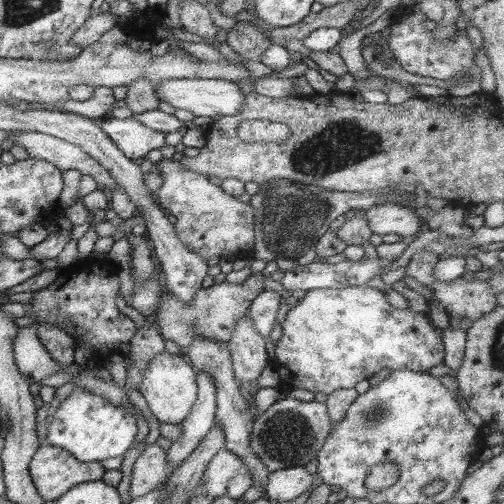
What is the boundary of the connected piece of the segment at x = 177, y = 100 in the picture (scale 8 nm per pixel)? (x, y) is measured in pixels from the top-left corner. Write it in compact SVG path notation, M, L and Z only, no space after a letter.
M163 80L161 86L157 86L157 98L171 104L173 108L183 108L193 112L195 116L209 116L213 118L215 114L219 116L235 116L241 112L245 98L241 92L241 86L237 86L235 82L227 82L227 80Z

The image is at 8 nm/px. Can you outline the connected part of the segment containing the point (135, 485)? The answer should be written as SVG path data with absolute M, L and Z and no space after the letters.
M157 444L147 446L141 456L133 462L129 478L127 478L127 494L131 500L147 494L157 484L161 484L167 476L167 464L165 464L165 450Z

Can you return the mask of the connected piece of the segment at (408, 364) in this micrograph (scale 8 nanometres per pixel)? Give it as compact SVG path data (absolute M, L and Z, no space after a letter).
M365 284L347 288L313 288L307 290L305 296L297 300L297 304L285 314L281 324L281 338L275 344L273 364L281 374L281 380L289 378L295 390L329 396L337 388L355 388L359 382L369 380L383 370L411 370L417 374L429 374L429 370L443 364L445 358L441 334L443 330L435 328L429 312L393 308L385 298L385 292L377 292Z

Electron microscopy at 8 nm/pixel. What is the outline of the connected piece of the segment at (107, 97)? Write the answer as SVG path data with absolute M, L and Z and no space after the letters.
M97 86L93 88L93 94L89 100L85 102L75 102L75 100L61 100L57 104L49 104L53 108L53 112L67 112L67 114L81 114L81 116L89 116L89 118L107 118L109 114L105 112L111 104L115 102L115 98L111 96L111 90L105 86Z

